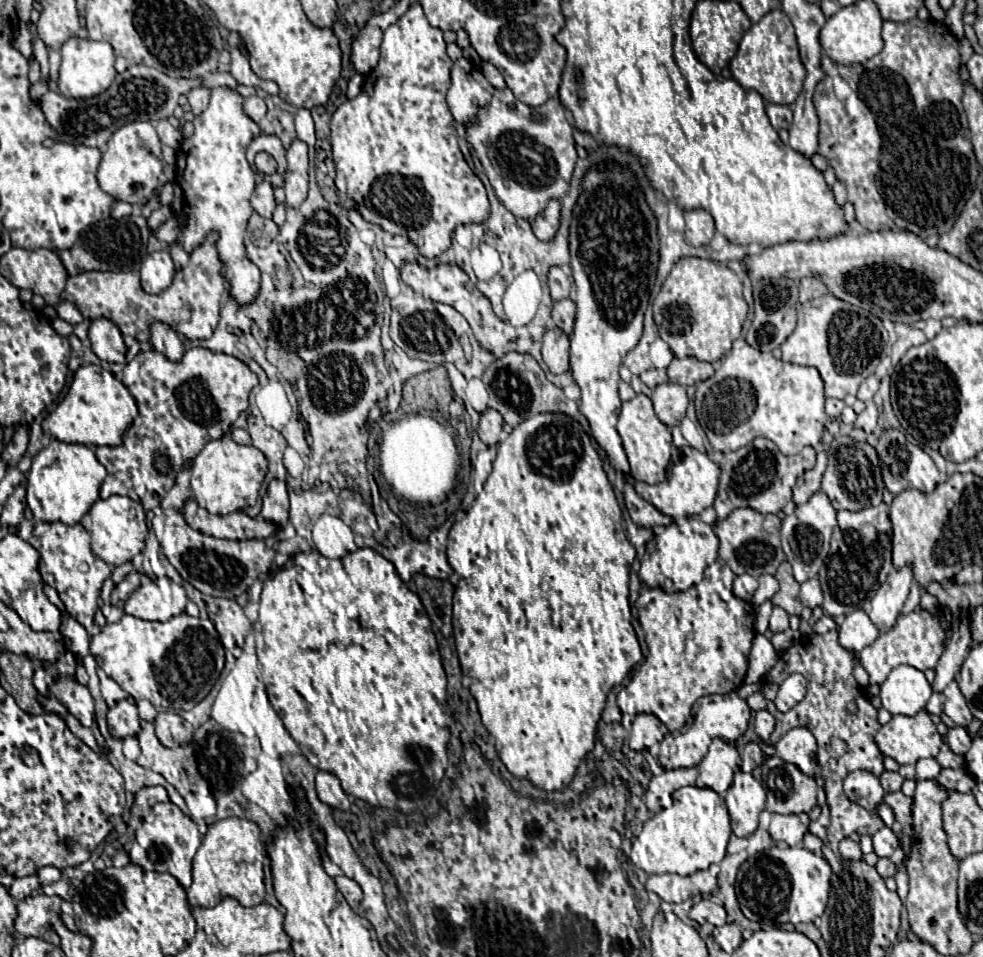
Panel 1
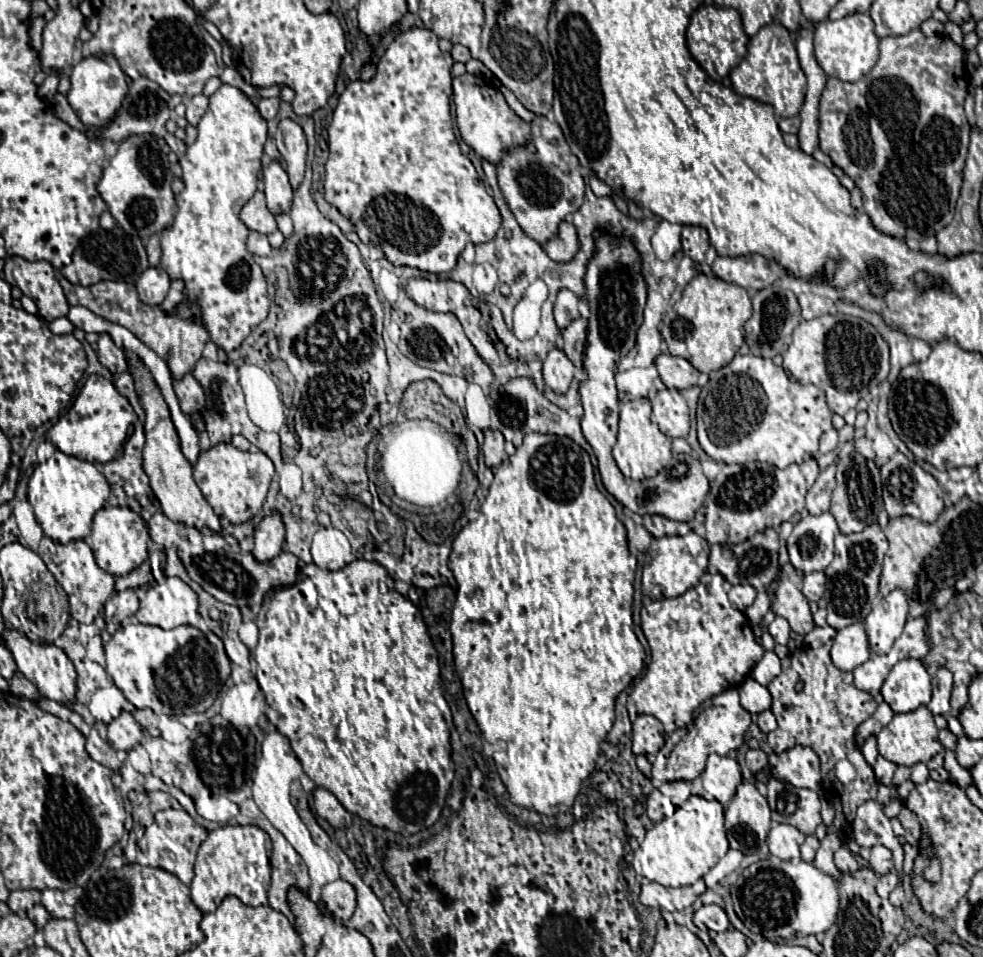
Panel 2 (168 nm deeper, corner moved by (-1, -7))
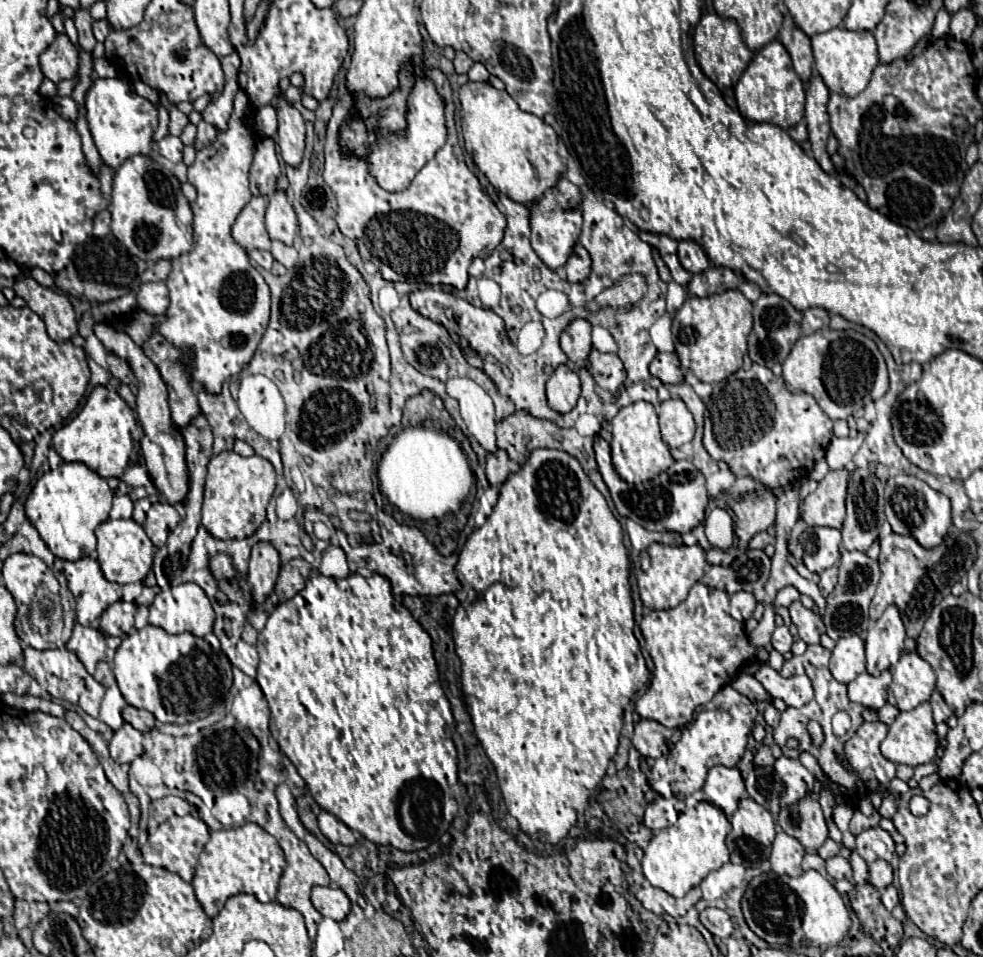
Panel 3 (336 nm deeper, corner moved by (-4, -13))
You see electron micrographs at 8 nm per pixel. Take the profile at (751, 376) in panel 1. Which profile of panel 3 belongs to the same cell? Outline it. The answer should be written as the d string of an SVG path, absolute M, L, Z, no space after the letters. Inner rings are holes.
M753 363L751 369L739 369L731 377L713 385L711 403L717 409L717 417L709 415L711 429L705 431L703 443L713 459L725 461L737 477L751 477L767 487L787 485L799 477L811 473L813 465L825 457L825 449L833 437L833 421L821 411L817 401L807 393L789 393L783 377L775 377L767 367Z

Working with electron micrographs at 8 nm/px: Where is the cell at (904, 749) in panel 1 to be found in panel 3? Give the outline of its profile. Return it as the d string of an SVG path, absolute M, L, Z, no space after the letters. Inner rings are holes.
M927 701L913 711L901 711L895 717L885 741L881 743L881 753L893 763L905 763L909 767L935 759L937 735L931 705Z

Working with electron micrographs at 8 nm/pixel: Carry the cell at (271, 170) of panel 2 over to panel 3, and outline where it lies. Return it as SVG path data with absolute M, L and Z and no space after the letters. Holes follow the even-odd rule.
M275 191L269 197L269 205L265 213L265 227L271 239L277 239L285 245L293 245L295 235L297 235L297 217L283 191Z

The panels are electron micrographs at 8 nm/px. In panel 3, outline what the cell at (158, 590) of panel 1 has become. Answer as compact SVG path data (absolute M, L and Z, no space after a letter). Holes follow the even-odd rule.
M181 583L179 589L162 590L158 593L149 607L149 623L155 627L165 629L167 633L193 633L197 637L205 637L213 631L215 611L211 607L211 601L207 599L205 591L197 583Z

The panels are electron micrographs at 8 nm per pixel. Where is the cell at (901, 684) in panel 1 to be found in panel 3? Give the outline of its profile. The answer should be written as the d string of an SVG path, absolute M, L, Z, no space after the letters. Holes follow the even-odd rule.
M903 653L899 663L893 669L893 681L889 685L889 703L899 711L911 711L923 701L929 701L929 695L935 689L933 667L921 659L917 653Z

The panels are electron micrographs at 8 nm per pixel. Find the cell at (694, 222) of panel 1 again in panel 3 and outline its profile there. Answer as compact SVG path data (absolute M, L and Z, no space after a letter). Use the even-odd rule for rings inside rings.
M679 241L677 257L679 257L679 263L689 273L701 273L709 267L709 259L707 259L705 251L695 241Z

